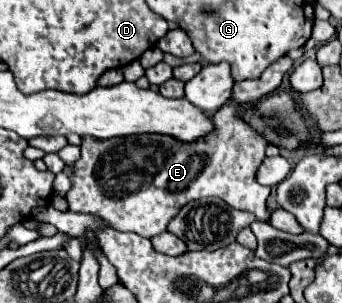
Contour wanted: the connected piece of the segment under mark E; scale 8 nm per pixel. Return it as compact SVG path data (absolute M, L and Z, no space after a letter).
M282 56L274 64L270 64L262 76L254 80L242 80L234 84L234 92L228 104L224 104L214 114L216 132L208 136L208 140L198 140L196 144L180 144L178 140L172 140L168 136L160 134L142 134L142 136L126 136L126 138L112 138L112 140L96 140L92 136L86 136L80 144L82 156L76 162L76 172L72 174L72 190L66 194L70 202L70 210L74 212L88 212L98 214L102 220L108 220L112 228L120 232L136 232L140 236L152 238L166 230L168 222L180 212L180 208L192 200L200 200L206 196L218 196L228 206L236 210L248 210L256 216L260 222L270 220L270 212L266 210L266 198L270 194L268 186L256 184L256 170L266 158L266 142L262 136L252 134L248 124L242 124L240 118L236 118L238 108L256 102L260 96L270 94L276 90L284 78L284 74L294 66L294 62L288 56Z

